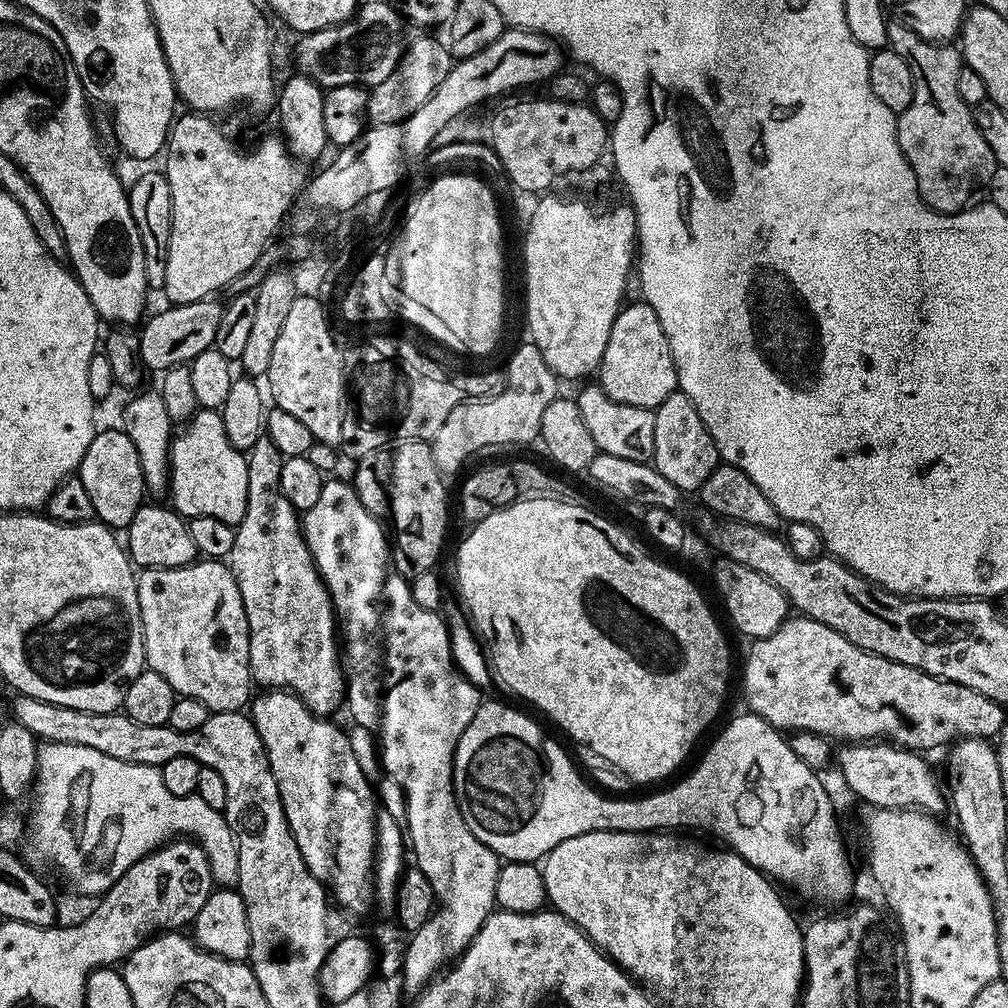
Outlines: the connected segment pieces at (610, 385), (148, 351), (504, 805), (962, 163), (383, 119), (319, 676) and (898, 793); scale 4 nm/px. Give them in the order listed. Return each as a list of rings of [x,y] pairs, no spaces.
[[[628,302],[621,307],[620,313],[614,318],[614,326],[610,326],[610,342],[606,342],[606,354],[602,354],[599,376],[599,387],[604,389],[606,395],[614,398],[614,402],[622,402],[626,406],[642,406],[655,410],[662,402],[666,402],[666,398],[670,398],[672,392],[677,391],[678,381],[670,342],[662,330],[658,314],[654,314],[654,310],[648,304]]]
[[[216,298],[167,307],[152,317],[149,315],[138,332],[140,361],[144,363],[145,369],[152,371],[153,368],[156,374],[163,374],[167,368],[176,368],[179,364],[188,364],[195,356],[202,354],[202,350],[213,347],[218,334],[218,322],[222,322],[224,313],[224,304],[216,301]]]
[[[485,699],[483,703],[481,703],[480,708],[474,714],[474,718],[470,718],[470,726],[466,726],[466,730],[462,730],[462,738],[458,742],[456,753],[452,755],[452,785],[454,786],[454,790],[456,791],[456,801],[458,802],[458,806],[462,810],[462,818],[466,818],[466,826],[470,826],[470,830],[474,834],[474,838],[478,838],[478,842],[482,842],[486,846],[490,846],[490,850],[494,850],[497,856],[500,857],[501,861],[543,861],[544,857],[548,855],[548,852],[550,850],[554,850],[554,846],[558,846],[558,842],[566,842],[566,838],[578,838],[578,834],[590,834],[591,832],[639,832],[641,834],[660,834],[665,830],[676,830],[672,828],[701,828],[702,831],[709,832],[710,835],[717,836],[717,838],[720,840],[725,840],[725,842],[728,843],[725,845],[727,845],[727,847],[731,849],[731,851],[735,852],[736,855],[741,856],[741,858],[743,858],[747,862],[747,864],[749,864],[750,866],[754,866],[756,869],[758,869],[758,871],[763,872],[765,876],[771,878],[773,881],[779,882],[781,885],[793,884],[793,886],[796,887],[802,895],[809,896],[809,898],[812,900],[825,900],[825,902],[828,904],[840,904],[852,892],[852,864],[850,861],[848,861],[848,852],[846,849],[844,849],[843,838],[840,837],[840,824],[838,821],[836,821],[836,808],[834,805],[832,805],[832,800],[830,797],[828,797],[828,792],[826,789],[824,789],[823,782],[820,781],[816,776],[819,776],[817,769],[806,766],[806,762],[802,762],[802,758],[798,758],[798,754],[794,754],[794,750],[790,750],[790,746],[788,745],[787,739],[785,739],[785,737],[782,735],[781,729],[775,728],[774,725],[772,725],[770,722],[766,722],[760,716],[754,716],[751,714],[734,717],[733,720],[730,721],[729,724],[726,725],[725,728],[717,734],[716,741],[714,741],[713,744],[709,746],[708,753],[706,753],[705,756],[701,758],[700,765],[698,765],[697,768],[694,769],[693,772],[685,778],[685,780],[680,780],[677,782],[677,784],[672,784],[669,786],[669,788],[662,789],[661,792],[648,792],[645,794],[645,796],[624,796],[621,798],[621,800],[611,800],[610,797],[603,796],[603,794],[600,792],[595,792],[595,790],[592,789],[591,786],[588,785],[582,777],[580,777],[579,770],[576,769],[574,765],[572,765],[571,758],[568,757],[566,753],[564,753],[564,748],[559,744],[558,741],[551,740],[551,738],[548,737],[547,734],[544,733],[543,730],[540,729],[539,726],[536,725],[535,722],[532,721],[526,713],[515,712],[515,710],[512,708],[503,708],[503,706],[500,705],[496,700]]]
[[[899,22],[889,23],[888,42],[906,58],[914,74],[914,98],[896,121],[898,146],[914,170],[924,205],[935,212],[959,212],[979,188],[991,182],[997,167],[994,150],[986,146],[973,109],[958,94],[962,53],[951,43],[922,38]]]
[[[420,36],[416,41],[409,43],[404,49],[404,56],[398,62],[398,66],[382,83],[371,89],[368,97],[368,120],[378,124],[389,124],[395,120],[414,114],[434,90],[450,74],[454,63],[454,57],[449,45],[432,36]]]
[[[261,438],[253,448],[248,449],[246,455],[246,514],[242,522],[235,525],[234,546],[226,563],[232,569],[232,577],[238,582],[238,594],[242,594],[246,610],[252,678],[259,687],[261,684],[261,689],[292,692],[310,711],[328,718],[346,700],[342,648],[338,643],[338,621],[332,606],[332,596],[304,540],[301,517],[280,489],[285,457],[281,456],[274,442],[267,438]]]
[[[852,742],[849,743],[847,746],[841,747],[844,748],[841,750],[839,749],[838,752],[838,764],[840,760],[840,772],[844,775],[844,780],[848,783],[848,788],[850,791],[853,792],[854,795],[857,796],[860,800],[865,800],[865,805],[874,807],[874,808],[915,808],[922,812],[927,812],[929,814],[940,814],[940,811],[943,808],[946,808],[946,792],[940,789],[940,784],[938,781],[932,777],[932,768],[930,765],[924,761],[925,757],[921,755],[919,752],[913,752],[910,748],[901,748],[891,742]]]

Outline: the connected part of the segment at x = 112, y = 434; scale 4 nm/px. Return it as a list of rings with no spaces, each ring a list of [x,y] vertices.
[[[119,427],[97,431],[90,450],[82,458],[78,475],[82,486],[86,486],[96,520],[113,530],[127,529],[130,518],[138,514],[146,500],[142,462],[138,462],[138,450],[134,450],[134,442],[130,442],[128,435]]]

